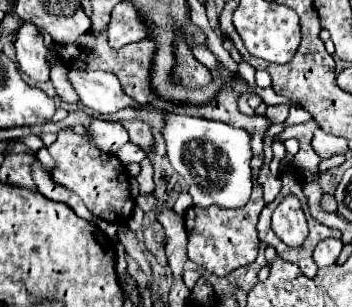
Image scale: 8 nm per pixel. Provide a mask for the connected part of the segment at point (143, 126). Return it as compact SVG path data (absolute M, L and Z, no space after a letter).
M141 119L123 121L123 127L129 131L129 137L131 137L133 143L141 145L147 151L153 151L155 141L153 141L153 135L151 135L151 125L147 121L141 121Z

